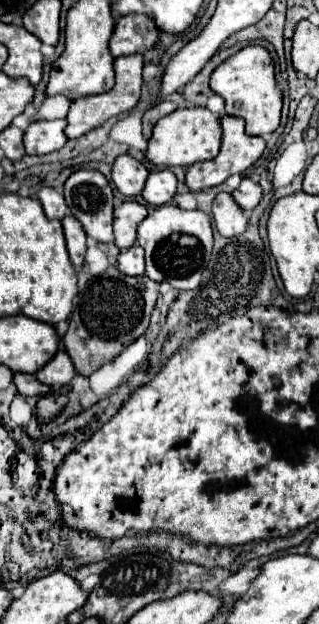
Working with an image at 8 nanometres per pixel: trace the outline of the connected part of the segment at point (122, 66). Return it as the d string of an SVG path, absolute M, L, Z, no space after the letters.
M141 54L115 58L115 86L103 94L73 100L71 110L67 114L67 128L65 128L67 138L79 138L79 136L87 134L89 130L101 126L111 116L119 116L123 112L129 112L137 104L139 94L141 94L141 70L143 70L143 56Z

